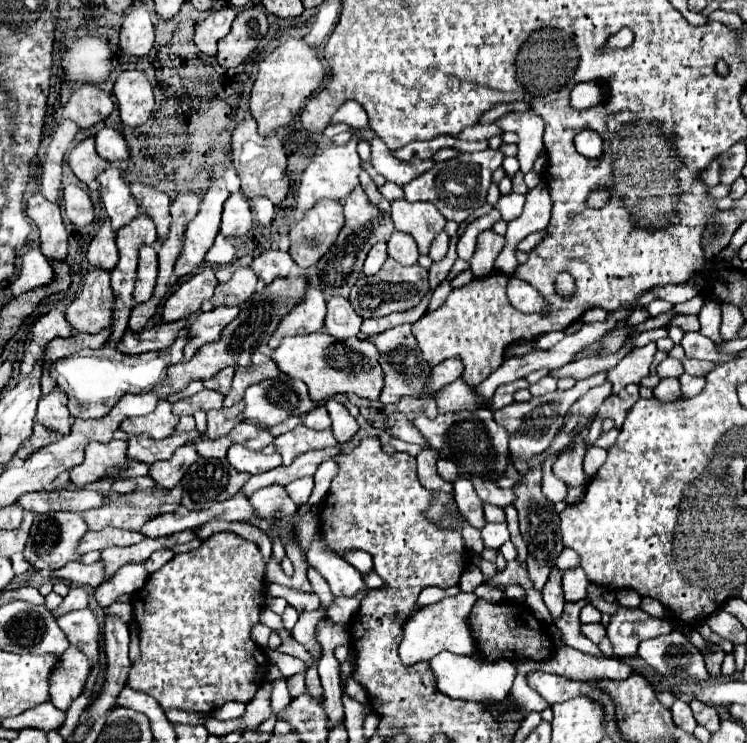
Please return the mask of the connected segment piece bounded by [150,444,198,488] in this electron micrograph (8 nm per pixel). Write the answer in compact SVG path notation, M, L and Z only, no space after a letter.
M186 444L184 448L178 448L176 454L166 462L154 462L150 466L150 476L154 482L158 482L162 488L174 488L184 472L198 460L198 452L194 444Z

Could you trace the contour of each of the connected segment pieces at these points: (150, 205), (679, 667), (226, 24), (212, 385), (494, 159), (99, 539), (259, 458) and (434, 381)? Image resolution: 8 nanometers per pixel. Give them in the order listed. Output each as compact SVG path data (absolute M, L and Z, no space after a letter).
M132 182L130 190L132 190L134 198L138 200L140 208L152 216L152 220L158 228L158 240L164 240L164 236L168 234L168 226L170 226L170 198L168 198L168 194L156 190L154 186L142 184L142 182Z
M676 630L666 636L644 640L638 648L638 656L662 676L708 678L702 654L688 642L688 636Z
M222 8L222 10L210 12L210 16L198 24L194 44L200 48L200 52L208 56L216 54L216 44L220 38L224 38L230 32L234 16L236 16L236 10Z
M224 368L224 370L220 370L216 376L206 378L206 380L204 380L204 386L210 388L210 390L228 394L228 392L230 392L230 386L232 386L232 378L234 378L234 368Z
M484 150L474 154L460 154L456 158L450 158L446 162L436 162L428 172L414 178L408 186L404 186L404 198L410 202L418 200L430 200L436 204L436 208L442 212L444 218L460 222L466 220L476 208L480 208L486 202L486 192L490 186L492 172L502 166L502 152L498 150Z
M104 528L100 532L86 532L84 540L78 544L78 552L86 554L90 550L104 550L108 546L130 546L144 540L142 532L124 532L118 528Z
M232 444L228 450L228 462L238 470L238 472L248 472L248 474L262 474L268 472L276 466L280 466L280 454L264 454L264 452L252 452L240 444Z
M446 360L444 364L438 364L432 368L426 386L424 386L424 396L426 394L434 394L438 388L446 386L448 382L454 382L456 378L460 378L462 374L462 362L460 360Z

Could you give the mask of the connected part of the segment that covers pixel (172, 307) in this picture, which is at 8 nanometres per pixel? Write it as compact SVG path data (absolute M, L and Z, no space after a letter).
M204 266L198 274L190 276L166 302L162 310L162 318L166 322L176 322L200 312L204 300L212 298L218 280L210 266Z

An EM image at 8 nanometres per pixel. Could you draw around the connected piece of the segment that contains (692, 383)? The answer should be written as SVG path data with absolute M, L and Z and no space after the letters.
M682 374L680 376L680 384L682 384L682 396L684 398L692 398L692 396L700 394L700 390L704 388L704 378Z

